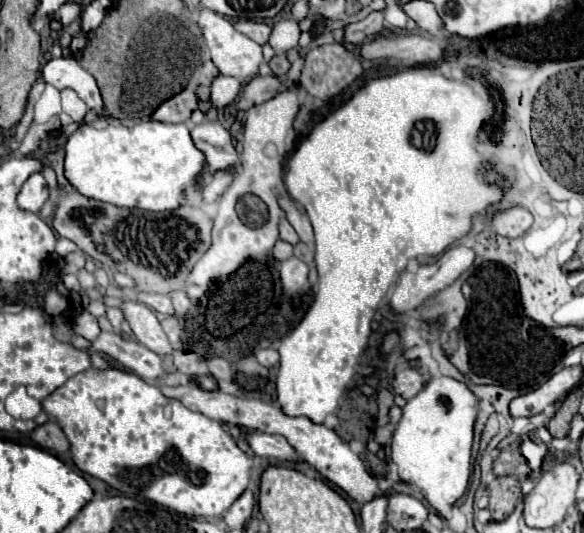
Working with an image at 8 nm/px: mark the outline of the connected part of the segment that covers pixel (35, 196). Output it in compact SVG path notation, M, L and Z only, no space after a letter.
M33 173L21 187L21 193L17 197L19 207L25 211L33 211L39 213L39 209L43 207L43 203L49 199L49 187L43 179L41 173Z

